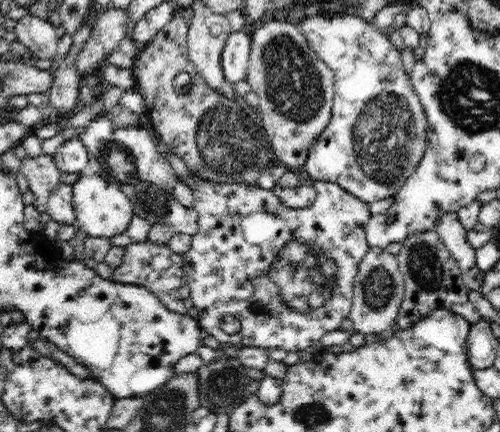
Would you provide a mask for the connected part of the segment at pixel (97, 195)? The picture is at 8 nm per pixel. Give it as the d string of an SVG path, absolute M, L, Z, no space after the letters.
M87 171L78 174L79 178L76 178L75 182L71 183L72 203L75 213L74 225L80 232L97 238L109 238L122 233L128 227L131 219L135 216L131 201L124 195L123 191L120 191L115 181L106 181L103 177Z

